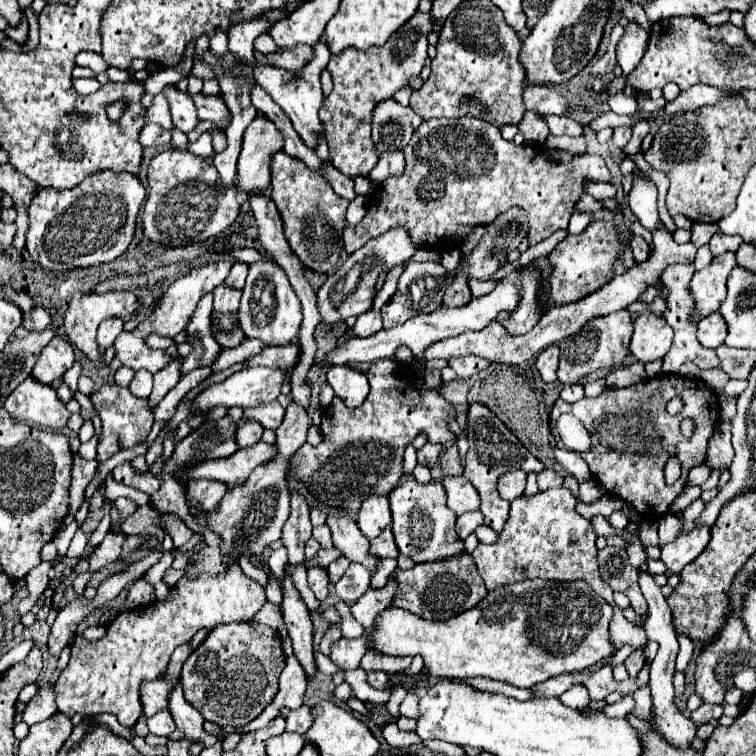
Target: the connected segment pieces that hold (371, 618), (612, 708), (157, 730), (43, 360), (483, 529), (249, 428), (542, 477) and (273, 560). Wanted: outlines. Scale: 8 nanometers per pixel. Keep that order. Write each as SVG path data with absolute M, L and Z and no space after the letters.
M394 581L386 583L386 587L382 587L382 589L368 589L356 603L350 605L352 617L356 621L360 621L366 631L372 631L378 613L384 611L392 603L394 593L396 593Z
M626 693L618 703L606 705L606 709L602 713L606 713L608 717L626 717L632 709L634 709L634 697L632 697L632 693Z
M164 709L147 718L147 725L154 735L170 735L176 729L172 715Z
M56 335L56 339L52 339L52 343L48 343L48 347L44 347L42 355L38 357L32 369L32 379L50 385L52 381L60 379L72 367L72 363L74 363L72 345L64 337Z
M480 525L476 531L476 537L480 539L480 543L496 543L498 541L498 533L496 531L492 531L488 525Z
M244 423L238 427L238 433L236 433L236 441L238 441L238 447L244 449L248 445L254 445L260 441L262 437L262 431L260 427L256 427L256 423Z
M544 469L542 473L538 473L538 487L540 491L548 491L552 487L560 487L562 485L562 477L552 471L552 469Z
M284 546L271 552L271 555L268 559L268 565L273 576L279 581L281 581L283 578L284 569L287 563L287 550Z

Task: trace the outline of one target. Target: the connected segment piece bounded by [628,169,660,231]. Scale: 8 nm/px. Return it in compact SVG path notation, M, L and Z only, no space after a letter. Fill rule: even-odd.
M634 169L634 183L628 193L628 205L636 215L636 219L642 223L642 227L654 231L660 219L658 219L658 209L652 209L652 201L658 201L658 193L654 183L648 179L638 179L636 171L638 169Z

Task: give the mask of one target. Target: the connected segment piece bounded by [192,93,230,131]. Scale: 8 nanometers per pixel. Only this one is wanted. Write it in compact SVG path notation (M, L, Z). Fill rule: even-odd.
M202 93L194 95L192 99L194 99L194 105L198 109L198 117L202 121L212 121L222 131L228 127L228 123L230 123L230 111L228 111L228 107L224 105L222 99L218 99L218 97L206 97Z

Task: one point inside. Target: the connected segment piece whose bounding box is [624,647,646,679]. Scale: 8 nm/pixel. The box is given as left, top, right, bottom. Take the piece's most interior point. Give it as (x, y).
(635, 662)

